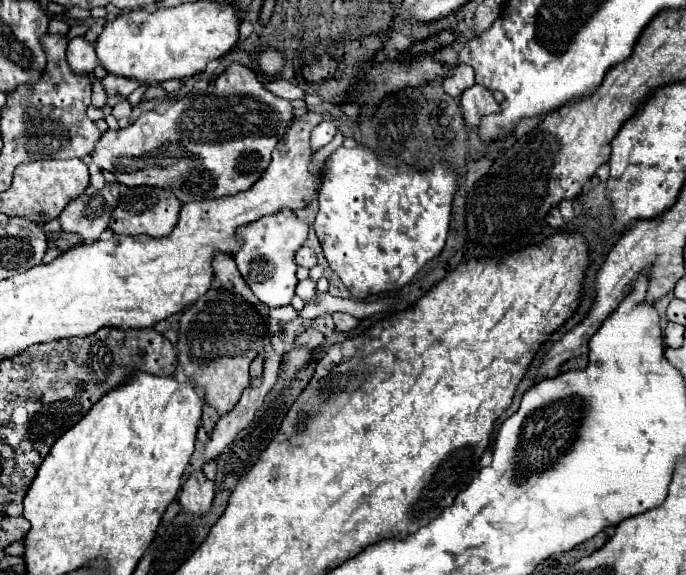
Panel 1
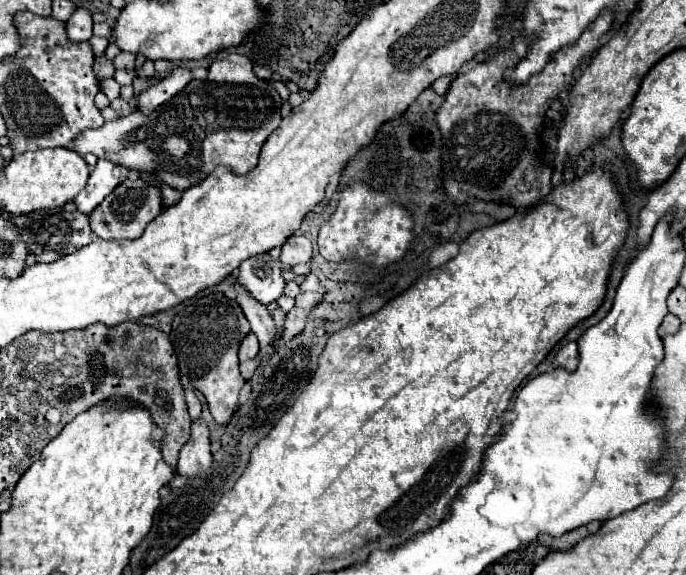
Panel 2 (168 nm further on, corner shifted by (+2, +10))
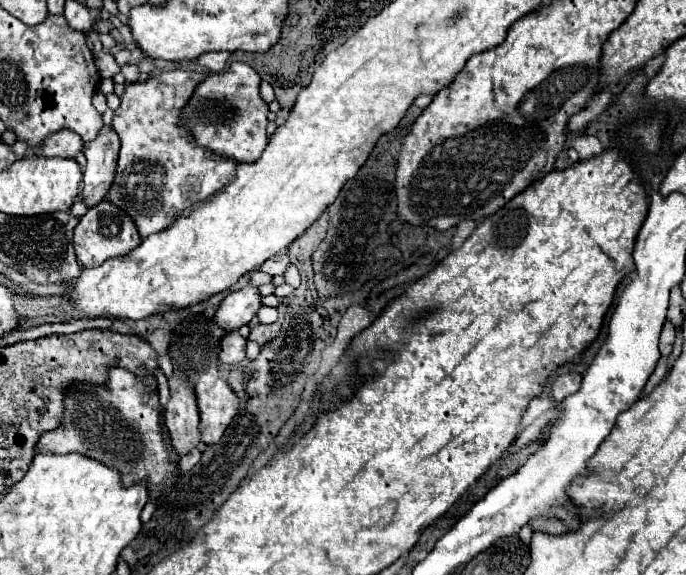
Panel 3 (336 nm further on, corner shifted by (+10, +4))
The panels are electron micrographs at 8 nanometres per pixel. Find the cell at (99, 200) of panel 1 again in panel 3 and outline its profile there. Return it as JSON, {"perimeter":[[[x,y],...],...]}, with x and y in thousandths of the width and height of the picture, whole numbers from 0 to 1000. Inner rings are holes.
{"perimeter":[[[149,223],[149,230],[125,250],[122,271],[128,285],[122,292],[122,327],[117,334],[117,344],[128,362],[155,344],[169,306],[172,261],[175,243],[163,223]]]}

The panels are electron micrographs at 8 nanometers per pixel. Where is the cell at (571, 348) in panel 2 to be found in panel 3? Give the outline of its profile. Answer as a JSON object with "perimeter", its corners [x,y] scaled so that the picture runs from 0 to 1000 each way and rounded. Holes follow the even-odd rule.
{"perimeter":[[[822,647],[816,654],[810,654],[810,661],[805,664],[805,689],[808,696],[819,696],[825,692],[825,685],[831,685],[834,678],[843,678],[845,668],[845,650],[840,647]]]}

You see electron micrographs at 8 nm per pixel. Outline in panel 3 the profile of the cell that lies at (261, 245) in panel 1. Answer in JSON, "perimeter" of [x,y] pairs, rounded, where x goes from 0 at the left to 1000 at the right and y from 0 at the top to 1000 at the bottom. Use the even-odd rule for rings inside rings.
{"perimeter":[[[364,490],[362,497],[335,508],[318,532],[318,543],[315,543],[318,563],[324,563],[324,570],[329,574],[347,574],[350,567],[356,567],[373,550],[373,543],[382,532],[379,518],[382,515],[376,508],[376,497]]]}

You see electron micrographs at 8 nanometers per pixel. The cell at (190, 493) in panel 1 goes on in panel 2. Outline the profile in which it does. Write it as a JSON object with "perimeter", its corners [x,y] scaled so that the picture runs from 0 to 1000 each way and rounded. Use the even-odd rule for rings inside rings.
{"perimeter":[[[294,727],[280,730],[277,765],[262,783],[259,821],[271,828],[289,828],[297,814],[306,814],[306,748]]]}

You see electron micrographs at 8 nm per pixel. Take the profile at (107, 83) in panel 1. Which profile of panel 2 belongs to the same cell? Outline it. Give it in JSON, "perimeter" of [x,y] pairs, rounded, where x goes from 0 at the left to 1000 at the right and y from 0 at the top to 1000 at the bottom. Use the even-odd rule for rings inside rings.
{"perimeter":[[[175,90],[175,94],[166,101],[166,115],[169,115],[169,118],[181,118],[181,122],[195,122],[195,115],[198,115],[195,104],[198,104],[195,94]]]}

